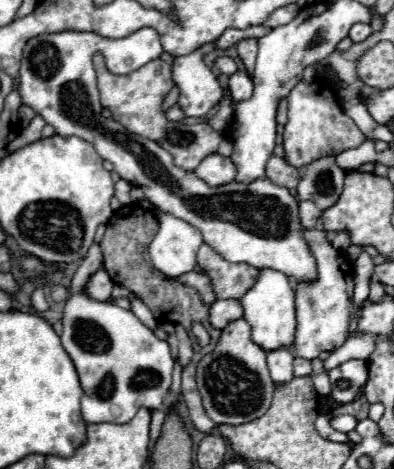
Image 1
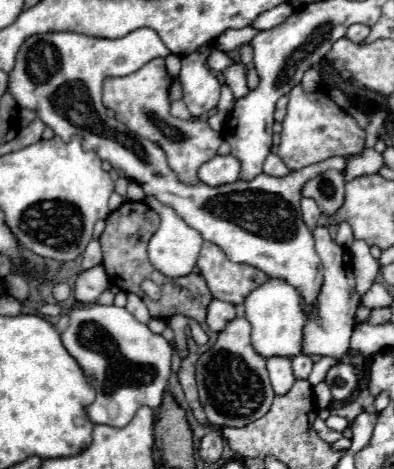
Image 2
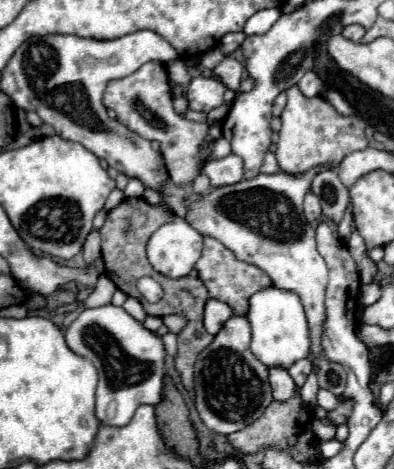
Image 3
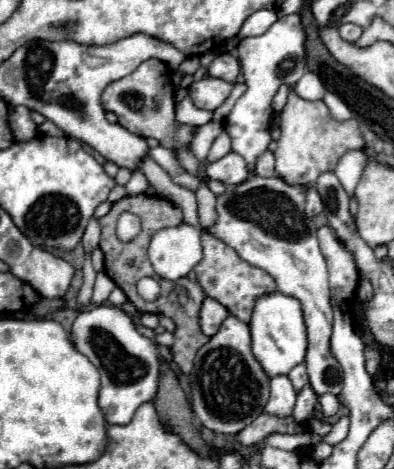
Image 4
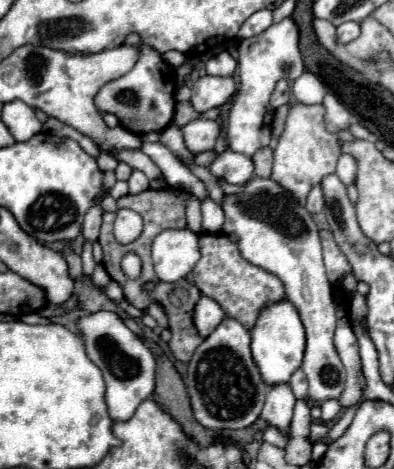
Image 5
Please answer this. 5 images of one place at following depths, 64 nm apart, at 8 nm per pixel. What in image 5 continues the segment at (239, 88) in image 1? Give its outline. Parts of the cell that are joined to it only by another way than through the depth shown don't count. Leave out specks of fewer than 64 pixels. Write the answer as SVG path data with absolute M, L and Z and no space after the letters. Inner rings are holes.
M220 52L216 56L212 56L204 70L210 74L210 76L232 76L234 70L236 70L236 60L230 56L230 52Z

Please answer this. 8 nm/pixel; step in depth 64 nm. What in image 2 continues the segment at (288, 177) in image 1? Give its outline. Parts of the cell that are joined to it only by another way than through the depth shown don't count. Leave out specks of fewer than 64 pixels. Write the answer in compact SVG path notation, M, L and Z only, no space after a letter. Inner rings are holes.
M271 152L264 162L263 172L270 176L286 176L290 170L286 168L286 164L278 158L277 154Z

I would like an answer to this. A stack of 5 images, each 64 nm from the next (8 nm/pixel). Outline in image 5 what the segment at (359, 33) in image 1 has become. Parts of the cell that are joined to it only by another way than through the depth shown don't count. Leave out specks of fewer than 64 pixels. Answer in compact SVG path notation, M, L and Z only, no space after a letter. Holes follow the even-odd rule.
M344 22L336 28L336 42L348 44L360 34L360 24L358 22Z

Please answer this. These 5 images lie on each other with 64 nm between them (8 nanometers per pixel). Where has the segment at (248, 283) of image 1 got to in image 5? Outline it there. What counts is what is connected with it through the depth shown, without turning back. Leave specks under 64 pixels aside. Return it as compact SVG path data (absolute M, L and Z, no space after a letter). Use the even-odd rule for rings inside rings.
M200 234L200 254L202 258L192 270L196 288L204 296L216 300L226 312L226 316L236 318L246 330L254 328L260 312L268 304L286 300L284 284L280 282L280 278L244 260L238 246L226 234Z

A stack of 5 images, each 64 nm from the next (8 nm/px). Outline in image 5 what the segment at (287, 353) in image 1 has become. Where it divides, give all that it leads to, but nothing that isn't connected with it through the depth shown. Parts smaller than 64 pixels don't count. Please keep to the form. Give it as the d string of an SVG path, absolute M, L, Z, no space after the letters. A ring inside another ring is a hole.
M288 384L272 386L270 392L268 392L268 398L266 398L266 404L262 408L260 418L266 424L278 428L280 434L288 434L294 404L296 404L296 398L294 398L294 394L292 394Z

